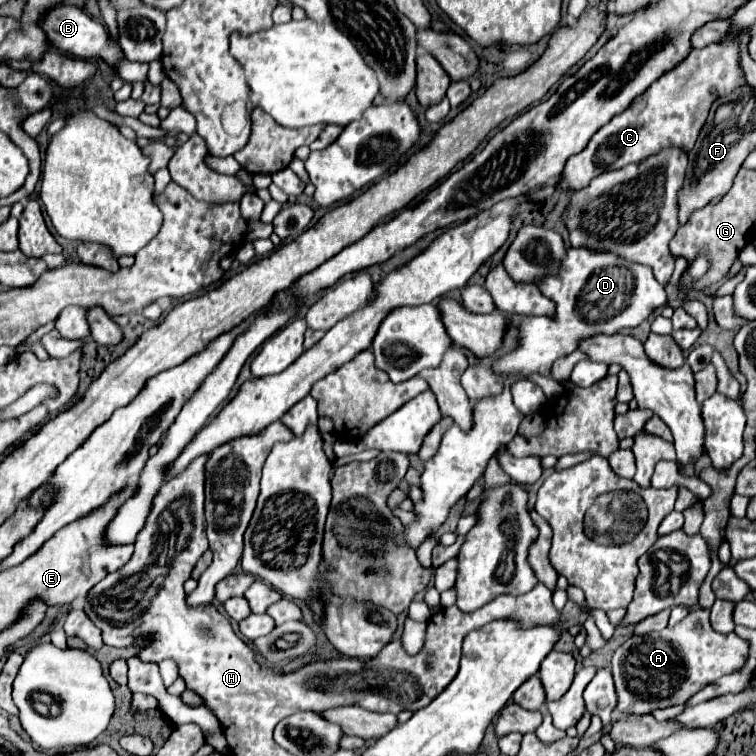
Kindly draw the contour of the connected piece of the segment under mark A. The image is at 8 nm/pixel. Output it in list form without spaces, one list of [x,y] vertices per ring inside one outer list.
[[[693,609],[681,623],[677,623],[673,629],[663,629],[659,637],[631,637],[627,639],[613,655],[613,679],[617,689],[617,709],[625,713],[651,713],[653,709],[663,709],[671,705],[681,705],[689,697],[693,697],[697,691],[713,683],[715,679],[735,673],[741,669],[741,665],[747,663],[749,657],[749,643],[735,633],[721,635],[713,631],[709,623],[709,611],[707,609]]]

